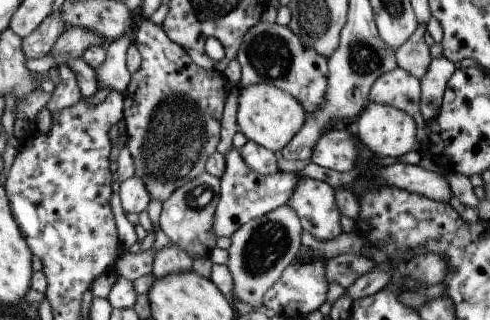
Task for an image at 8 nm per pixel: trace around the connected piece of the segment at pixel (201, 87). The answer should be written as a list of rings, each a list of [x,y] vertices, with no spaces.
[[[142,20],[134,28],[133,42],[141,56],[135,73],[129,75],[128,86],[123,90],[124,146],[129,150],[135,168],[134,175],[142,179],[151,199],[166,200],[173,190],[189,178],[196,178],[205,170],[206,159],[215,151],[222,106],[230,86],[223,76],[198,68],[175,42],[172,42],[160,25]]]

